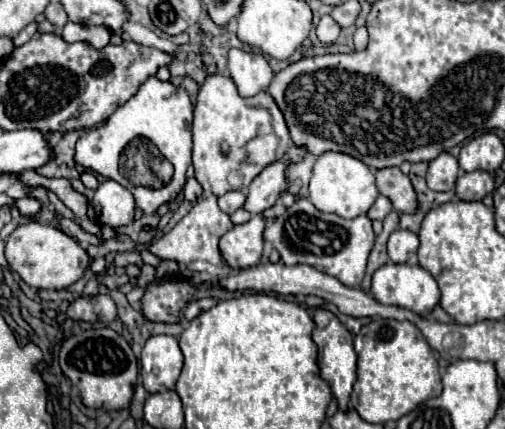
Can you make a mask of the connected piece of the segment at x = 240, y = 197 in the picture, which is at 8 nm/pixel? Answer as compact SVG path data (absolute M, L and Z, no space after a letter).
M228 191L222 197L218 197L218 207L224 213L232 215L236 209L240 209L244 205L244 201L246 201L246 193L244 191Z

